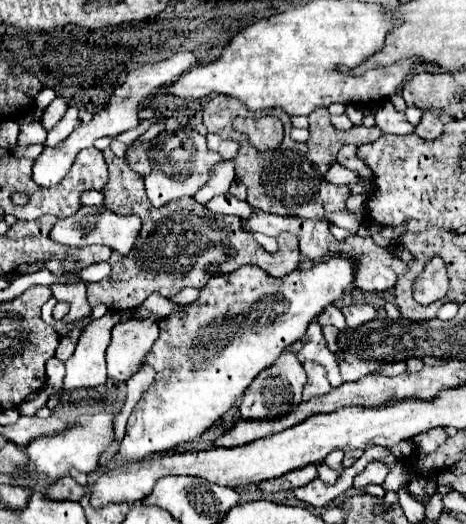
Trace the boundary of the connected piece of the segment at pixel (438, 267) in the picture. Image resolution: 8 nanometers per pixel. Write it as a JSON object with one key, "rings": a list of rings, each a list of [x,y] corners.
{"rings":[[[432,259],[431,266],[426,266],[424,272],[414,280],[414,298],[428,306],[438,302],[448,290],[448,276],[442,259]]]}

